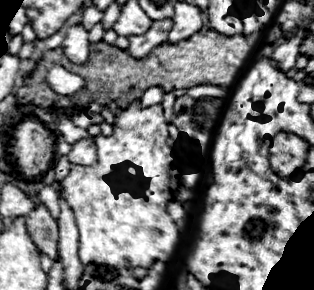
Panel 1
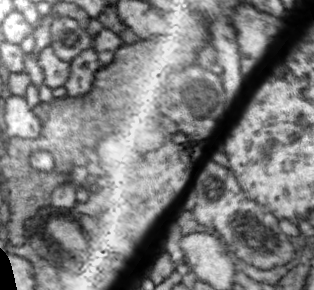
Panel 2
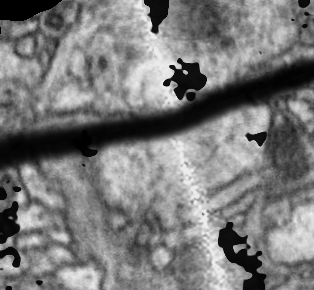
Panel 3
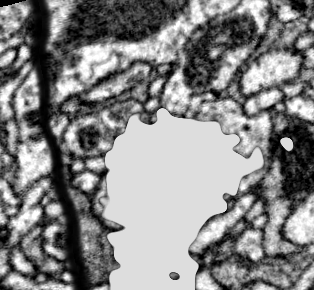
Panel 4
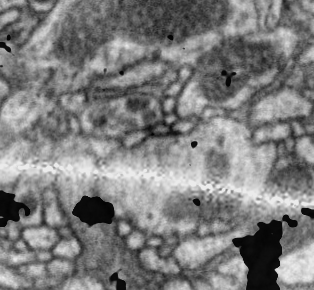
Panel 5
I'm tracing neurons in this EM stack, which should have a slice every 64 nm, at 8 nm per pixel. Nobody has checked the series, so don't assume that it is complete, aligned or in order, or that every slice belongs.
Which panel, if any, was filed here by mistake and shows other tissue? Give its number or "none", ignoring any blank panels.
none

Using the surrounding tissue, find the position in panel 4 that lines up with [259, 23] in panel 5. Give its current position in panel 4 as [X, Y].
[223, 0]

